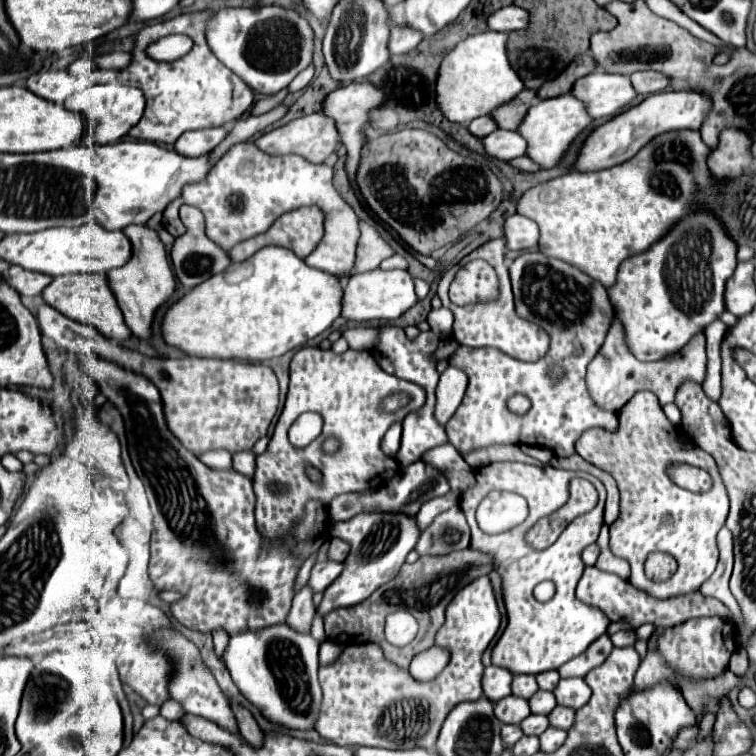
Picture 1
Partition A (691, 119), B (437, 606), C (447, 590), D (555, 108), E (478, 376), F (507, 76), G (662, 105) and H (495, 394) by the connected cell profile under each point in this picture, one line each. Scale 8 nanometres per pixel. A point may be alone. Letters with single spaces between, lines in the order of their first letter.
A G
B C
D
E H
F

